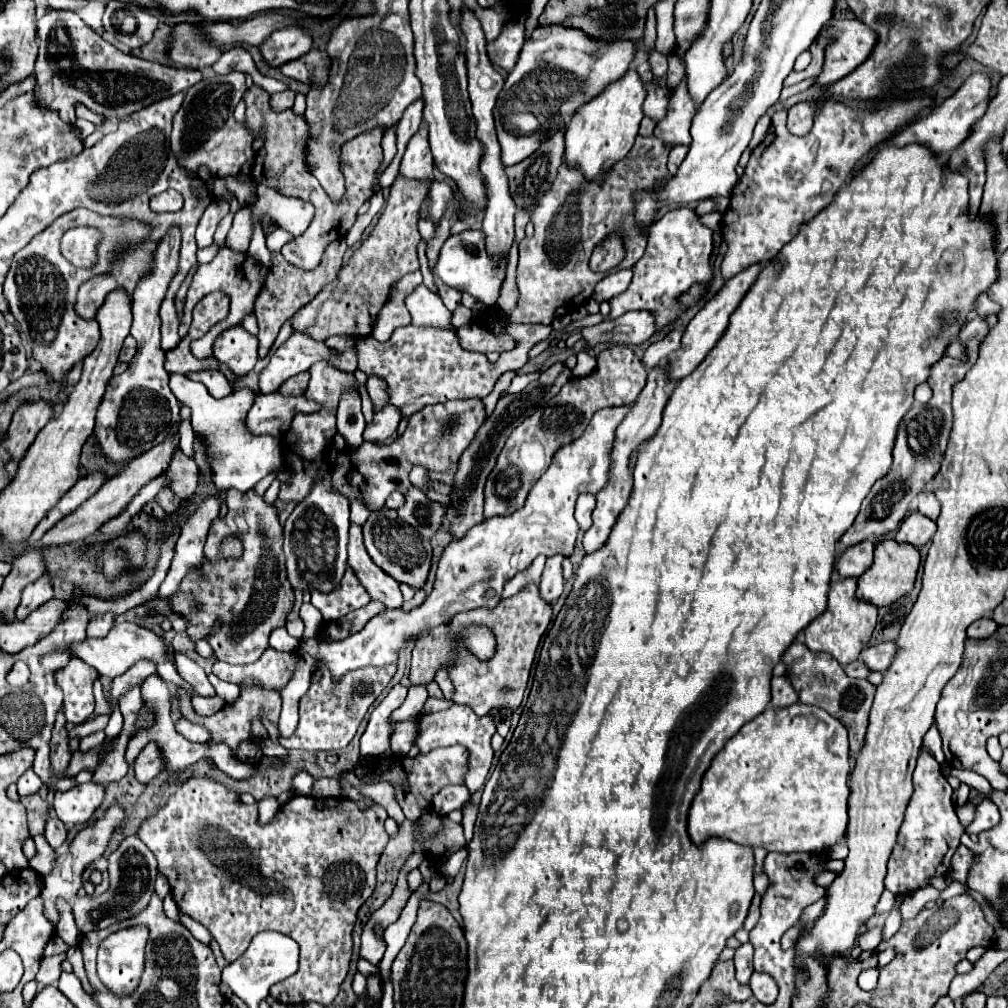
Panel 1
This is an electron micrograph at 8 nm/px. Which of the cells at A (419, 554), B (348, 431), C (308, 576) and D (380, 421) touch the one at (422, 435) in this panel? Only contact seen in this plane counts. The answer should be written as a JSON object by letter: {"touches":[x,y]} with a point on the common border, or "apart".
{"A":{"touches":[377,509]},"B":{"touches":[357,447]},"C":{"touches":[337,491]},"D":{"touches":[371,441]}}

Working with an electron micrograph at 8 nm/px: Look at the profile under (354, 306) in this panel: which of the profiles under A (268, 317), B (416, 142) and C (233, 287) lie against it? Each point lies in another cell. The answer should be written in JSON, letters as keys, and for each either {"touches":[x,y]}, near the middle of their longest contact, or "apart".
{"A":{"touches":[318,292]},"B":{"touches":[414,179]},"C":"apart"}

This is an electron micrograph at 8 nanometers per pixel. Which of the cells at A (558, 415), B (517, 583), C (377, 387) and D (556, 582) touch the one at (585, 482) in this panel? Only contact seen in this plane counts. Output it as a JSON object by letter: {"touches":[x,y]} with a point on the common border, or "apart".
{"A":{"touches":[553,455]},"B":{"touches":[521,572]},"C":"apart","D":{"touches":[557,553]}}

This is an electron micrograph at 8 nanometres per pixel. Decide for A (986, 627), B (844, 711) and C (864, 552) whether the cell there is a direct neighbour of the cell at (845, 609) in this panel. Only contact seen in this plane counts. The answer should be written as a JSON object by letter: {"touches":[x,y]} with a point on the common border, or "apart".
{"A":"apart","B":{"touches":[821,652]},"C":{"touches":[850,576]}}

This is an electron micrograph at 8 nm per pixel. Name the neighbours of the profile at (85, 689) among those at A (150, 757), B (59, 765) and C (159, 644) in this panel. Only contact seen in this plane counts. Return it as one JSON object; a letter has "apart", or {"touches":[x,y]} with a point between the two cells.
{"A":"apart","B":{"touches":[64,716]},"C":{"touches":[87,663]}}

